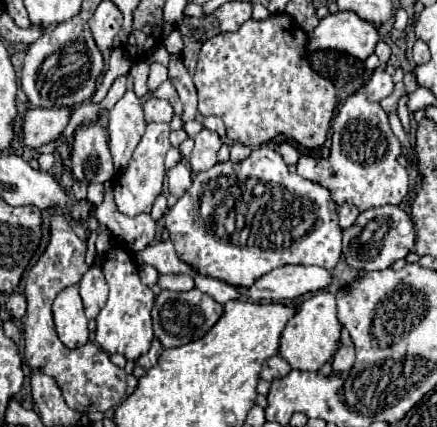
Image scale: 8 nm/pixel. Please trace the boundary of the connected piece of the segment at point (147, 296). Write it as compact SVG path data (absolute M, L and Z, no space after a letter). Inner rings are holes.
M113 247L101 267L109 285L109 299L107 305L101 309L97 315L97 331L95 331L95 341L107 351L107 353L121 353L127 359L137 359L139 355L147 353L151 347L153 339L153 329L151 329L151 309L155 303L153 291L141 283L139 279L139 265L135 259L131 261L129 257L117 257L119 249Z

